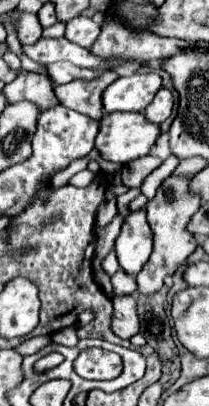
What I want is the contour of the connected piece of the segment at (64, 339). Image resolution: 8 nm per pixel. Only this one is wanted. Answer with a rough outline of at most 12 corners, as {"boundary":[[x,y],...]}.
{"boundary":[[75,326],[63,328],[51,336],[61,346],[77,346]]}

